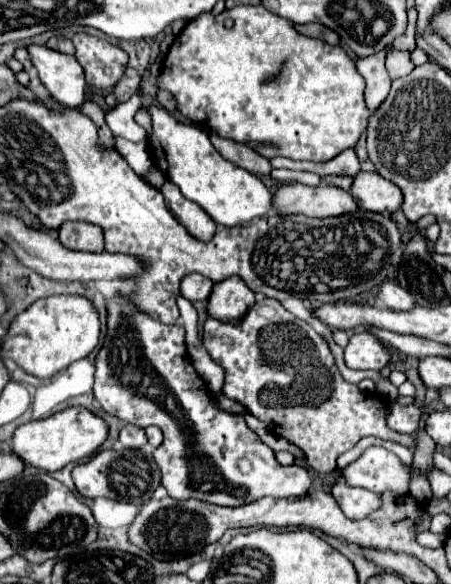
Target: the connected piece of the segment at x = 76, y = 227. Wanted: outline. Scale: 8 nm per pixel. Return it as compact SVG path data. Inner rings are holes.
M68 221L60 227L60 243L70 251L88 251L102 253L104 251L104 235L98 225L86 221Z

